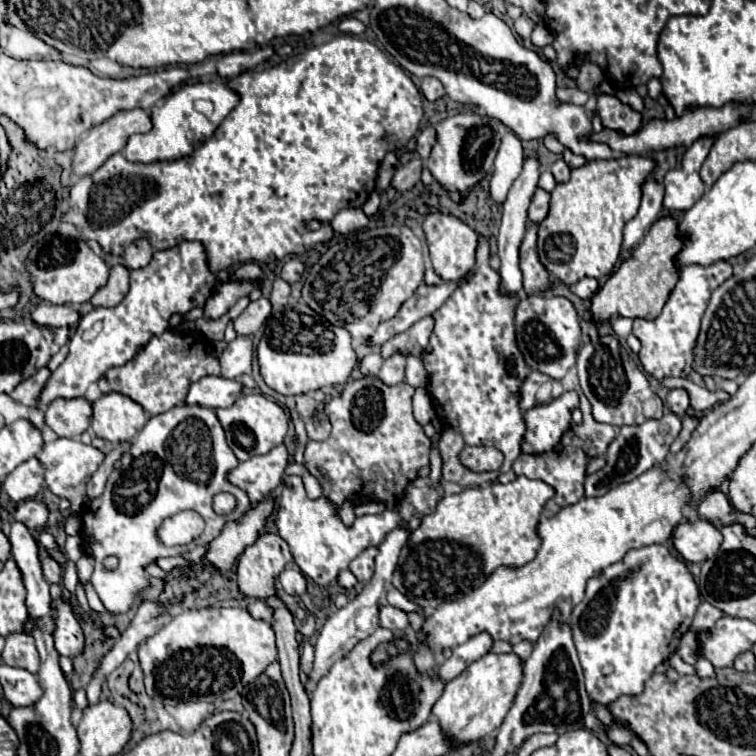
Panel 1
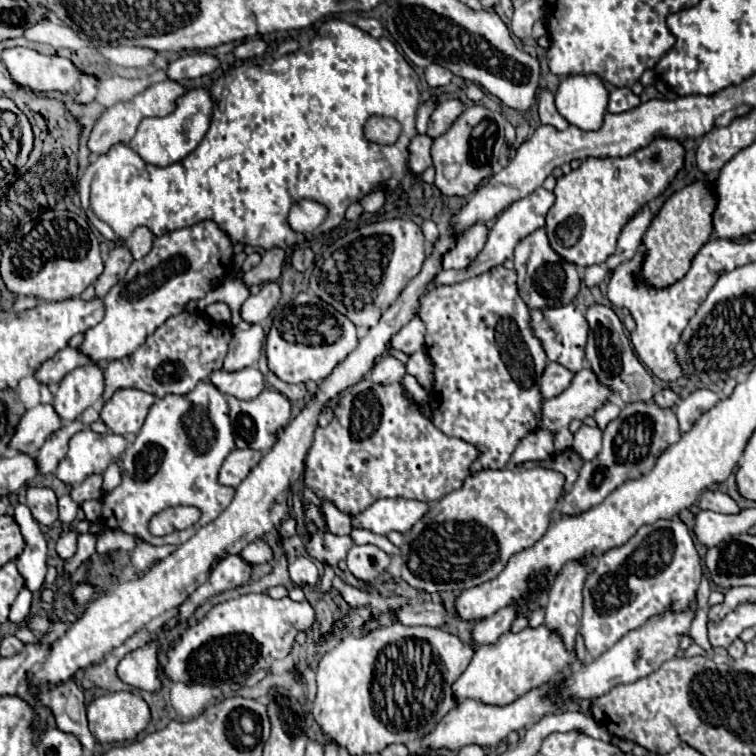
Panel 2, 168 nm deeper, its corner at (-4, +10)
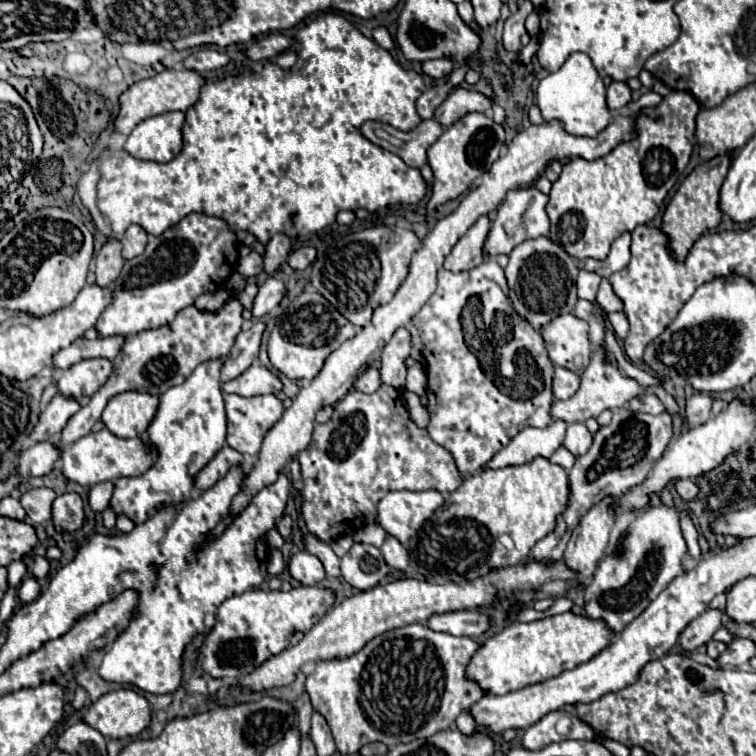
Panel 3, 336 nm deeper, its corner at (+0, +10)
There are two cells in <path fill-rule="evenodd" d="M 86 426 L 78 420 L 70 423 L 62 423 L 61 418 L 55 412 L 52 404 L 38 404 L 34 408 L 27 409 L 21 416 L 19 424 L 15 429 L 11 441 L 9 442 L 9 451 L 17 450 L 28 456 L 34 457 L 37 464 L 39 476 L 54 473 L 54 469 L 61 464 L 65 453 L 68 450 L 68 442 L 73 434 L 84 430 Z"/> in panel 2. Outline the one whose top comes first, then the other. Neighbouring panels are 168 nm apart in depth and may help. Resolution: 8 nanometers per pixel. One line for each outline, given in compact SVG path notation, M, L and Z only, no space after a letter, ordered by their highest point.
M40 403L27 409L9 442L9 451L17 450L34 457L38 449L42 448L42 444L53 432L61 428L61 425L62 420L50 403Z
M80 419L70 423L62 423L61 428L48 437L42 444L42 448L38 449L38 453L34 455L39 476L54 473L54 469L61 464L65 453L67 453L70 437L84 430L85 427Z

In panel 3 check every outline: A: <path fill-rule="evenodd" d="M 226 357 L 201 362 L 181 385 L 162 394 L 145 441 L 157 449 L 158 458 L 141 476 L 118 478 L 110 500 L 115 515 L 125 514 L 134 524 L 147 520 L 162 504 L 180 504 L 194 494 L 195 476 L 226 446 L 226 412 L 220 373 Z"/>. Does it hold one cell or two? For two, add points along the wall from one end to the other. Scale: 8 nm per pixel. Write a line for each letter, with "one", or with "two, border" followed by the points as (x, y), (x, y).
A: one

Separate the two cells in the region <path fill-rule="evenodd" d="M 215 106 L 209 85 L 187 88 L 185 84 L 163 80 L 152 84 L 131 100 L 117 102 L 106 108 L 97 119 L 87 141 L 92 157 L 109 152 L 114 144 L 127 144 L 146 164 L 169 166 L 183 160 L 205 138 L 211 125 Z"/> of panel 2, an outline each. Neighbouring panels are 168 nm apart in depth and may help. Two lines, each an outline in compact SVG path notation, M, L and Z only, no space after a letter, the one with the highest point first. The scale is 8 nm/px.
M163 80L158 84L152 84L141 94L137 94L131 100L117 102L106 108L97 119L87 141L87 149L92 157L109 152L114 144L129 144L135 136L137 127L145 118L168 116L176 107L176 101L185 94L187 86L182 83L173 82L173 80Z
M204 85L204 88L189 86L185 94L176 101L176 107L168 116L143 119L128 146L137 152L146 164L161 167L175 164L201 144L211 125L214 106L215 102L209 85Z

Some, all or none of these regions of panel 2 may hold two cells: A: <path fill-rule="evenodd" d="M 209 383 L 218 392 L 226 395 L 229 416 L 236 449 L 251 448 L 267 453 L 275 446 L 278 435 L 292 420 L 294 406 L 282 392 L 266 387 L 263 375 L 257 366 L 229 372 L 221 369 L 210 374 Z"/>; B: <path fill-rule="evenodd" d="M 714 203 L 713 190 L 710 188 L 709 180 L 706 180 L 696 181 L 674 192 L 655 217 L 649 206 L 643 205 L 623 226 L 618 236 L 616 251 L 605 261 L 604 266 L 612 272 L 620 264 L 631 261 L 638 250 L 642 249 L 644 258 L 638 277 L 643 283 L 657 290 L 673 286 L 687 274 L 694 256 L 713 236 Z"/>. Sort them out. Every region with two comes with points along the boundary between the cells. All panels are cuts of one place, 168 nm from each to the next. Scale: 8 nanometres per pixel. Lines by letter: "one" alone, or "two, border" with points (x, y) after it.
A: two, border (266, 388), (250, 399), (238, 399), (232, 395), (226, 395)
B: two, border (654, 217), (642, 235), (641, 248)

